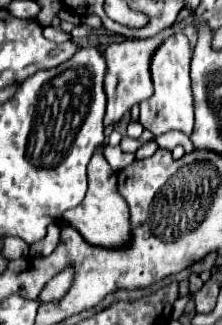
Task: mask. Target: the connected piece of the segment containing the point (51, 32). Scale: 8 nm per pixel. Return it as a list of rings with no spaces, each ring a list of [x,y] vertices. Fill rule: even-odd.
[[[47,26],[43,28],[43,35],[48,40],[54,41],[55,43],[63,43],[71,38],[71,35],[65,33],[58,27]]]

